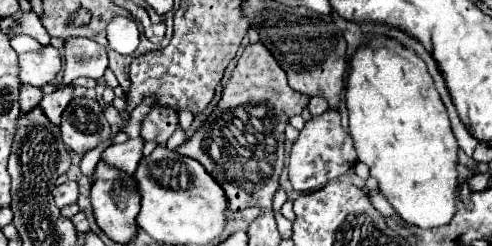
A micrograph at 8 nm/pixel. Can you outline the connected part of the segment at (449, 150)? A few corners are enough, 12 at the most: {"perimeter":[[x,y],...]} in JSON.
{"perimeter":[[352,61],[350,137],[420,229],[456,215],[458,143],[426,63]]}

